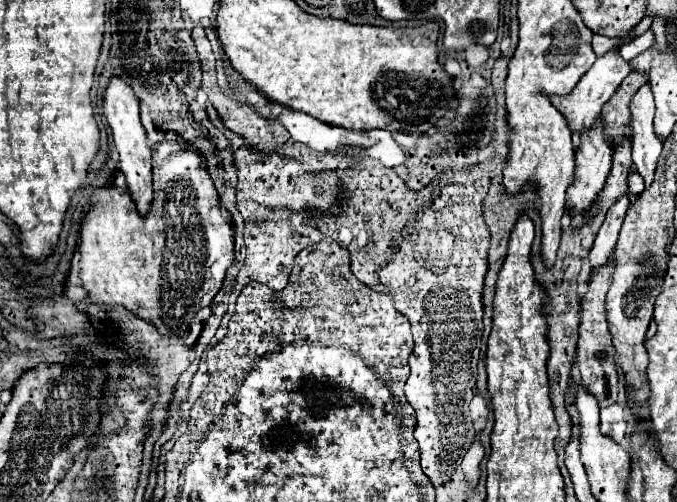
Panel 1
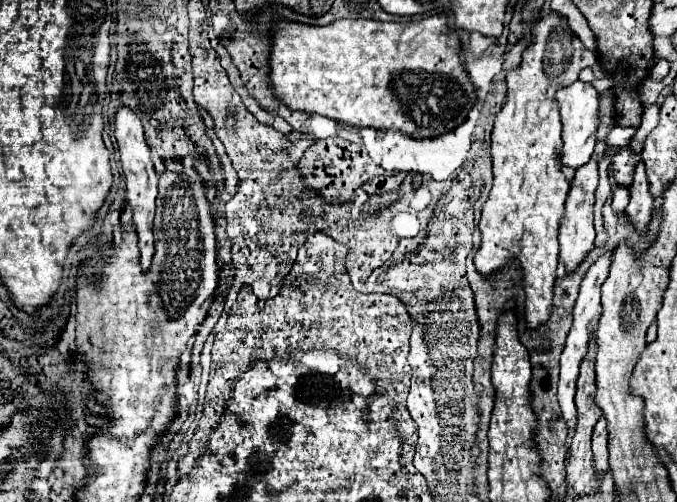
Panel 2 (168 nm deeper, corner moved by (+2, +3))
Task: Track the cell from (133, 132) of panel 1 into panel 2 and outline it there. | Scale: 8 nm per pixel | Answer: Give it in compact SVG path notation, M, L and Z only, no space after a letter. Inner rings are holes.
M121 107L115 117L115 139L119 147L119 161L125 175L125 187L127 187L127 205L133 211L133 225L137 229L139 237L139 249L141 249L141 267L143 271L149 271L151 259L155 253L155 241L153 241L153 217L155 217L155 199L157 199L157 173L151 163L151 151L143 137L143 127L139 117L129 109Z

